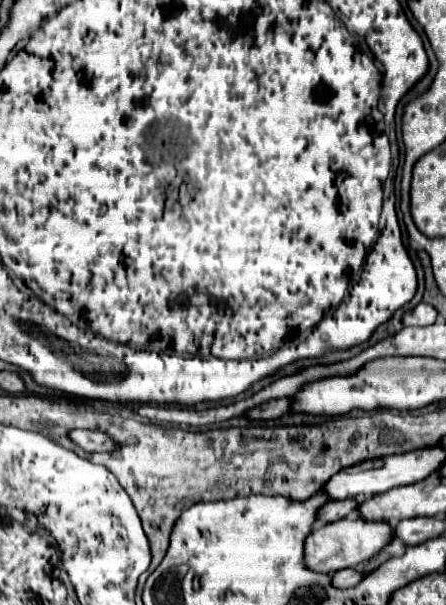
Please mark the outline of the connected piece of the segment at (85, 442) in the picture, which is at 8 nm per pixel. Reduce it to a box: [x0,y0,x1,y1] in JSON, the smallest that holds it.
[71,429,117,453]

